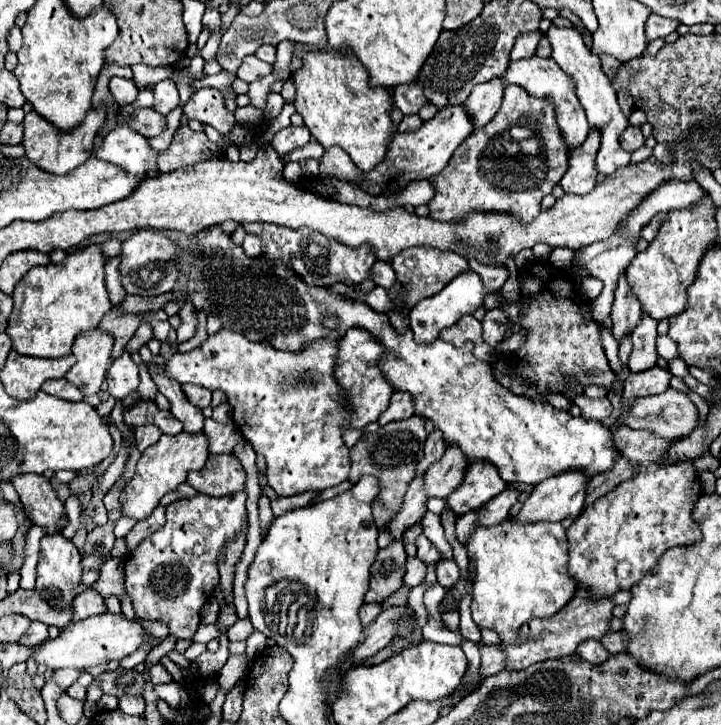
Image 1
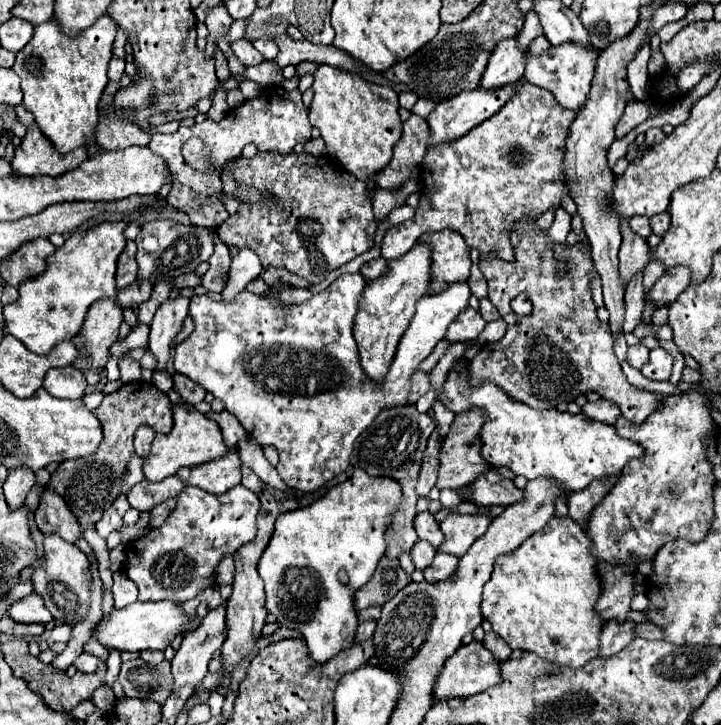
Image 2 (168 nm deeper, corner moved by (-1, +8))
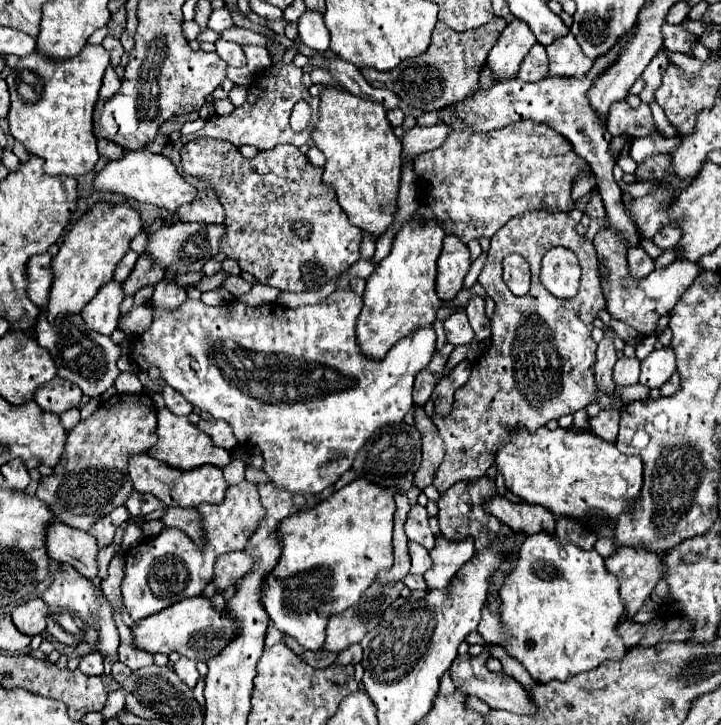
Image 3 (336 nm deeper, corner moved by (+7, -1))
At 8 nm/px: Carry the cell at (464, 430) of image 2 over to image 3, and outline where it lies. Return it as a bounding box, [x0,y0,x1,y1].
[432,211,622,493]

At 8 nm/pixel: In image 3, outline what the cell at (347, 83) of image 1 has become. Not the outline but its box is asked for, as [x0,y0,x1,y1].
[312,85,402,237]

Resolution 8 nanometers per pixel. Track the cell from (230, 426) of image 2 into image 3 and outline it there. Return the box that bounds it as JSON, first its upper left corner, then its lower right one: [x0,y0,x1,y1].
[198,419,236,449]

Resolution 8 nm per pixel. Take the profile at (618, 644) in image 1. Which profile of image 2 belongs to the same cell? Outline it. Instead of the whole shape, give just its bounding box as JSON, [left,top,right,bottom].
[636,622,664,640]

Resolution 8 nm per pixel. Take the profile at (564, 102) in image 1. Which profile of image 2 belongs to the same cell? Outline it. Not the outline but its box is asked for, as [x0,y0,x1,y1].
[524,44,596,112]

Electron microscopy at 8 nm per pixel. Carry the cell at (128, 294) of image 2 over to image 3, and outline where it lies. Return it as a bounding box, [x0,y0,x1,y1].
[124,255,164,297]

